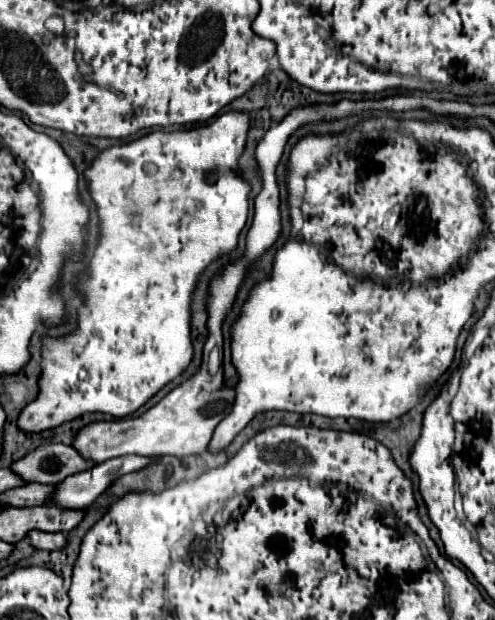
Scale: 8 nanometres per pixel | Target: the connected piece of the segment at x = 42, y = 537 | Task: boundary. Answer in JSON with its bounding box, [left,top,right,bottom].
[28,530,68,550]

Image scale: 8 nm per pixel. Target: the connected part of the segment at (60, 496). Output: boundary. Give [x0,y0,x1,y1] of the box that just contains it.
[54,456,160,508]

